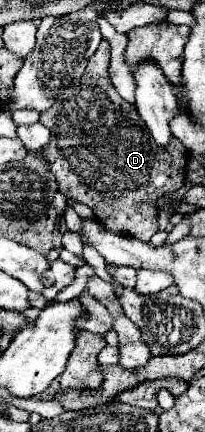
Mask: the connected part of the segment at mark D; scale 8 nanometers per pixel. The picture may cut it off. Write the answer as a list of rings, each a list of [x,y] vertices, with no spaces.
[[[103,39],[99,49],[89,59],[89,65],[79,83],[73,83],[61,93],[61,101],[41,115],[41,123],[51,129],[51,139],[37,153],[47,159],[51,173],[59,183],[59,191],[93,209],[95,217],[113,233],[151,239],[157,231],[157,199],[165,191],[177,191],[185,181],[187,149],[179,139],[171,139],[167,147],[159,147],[147,131],[137,109],[119,97],[109,77],[109,43]]]

